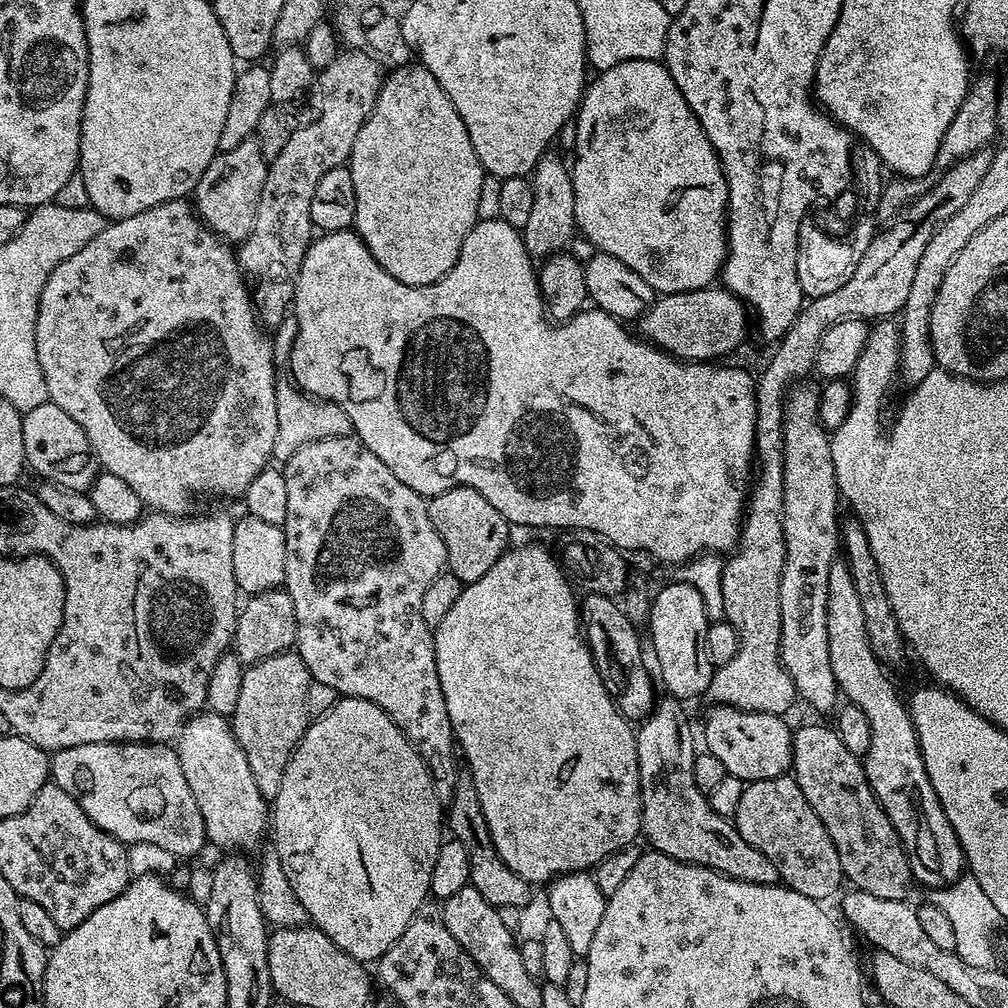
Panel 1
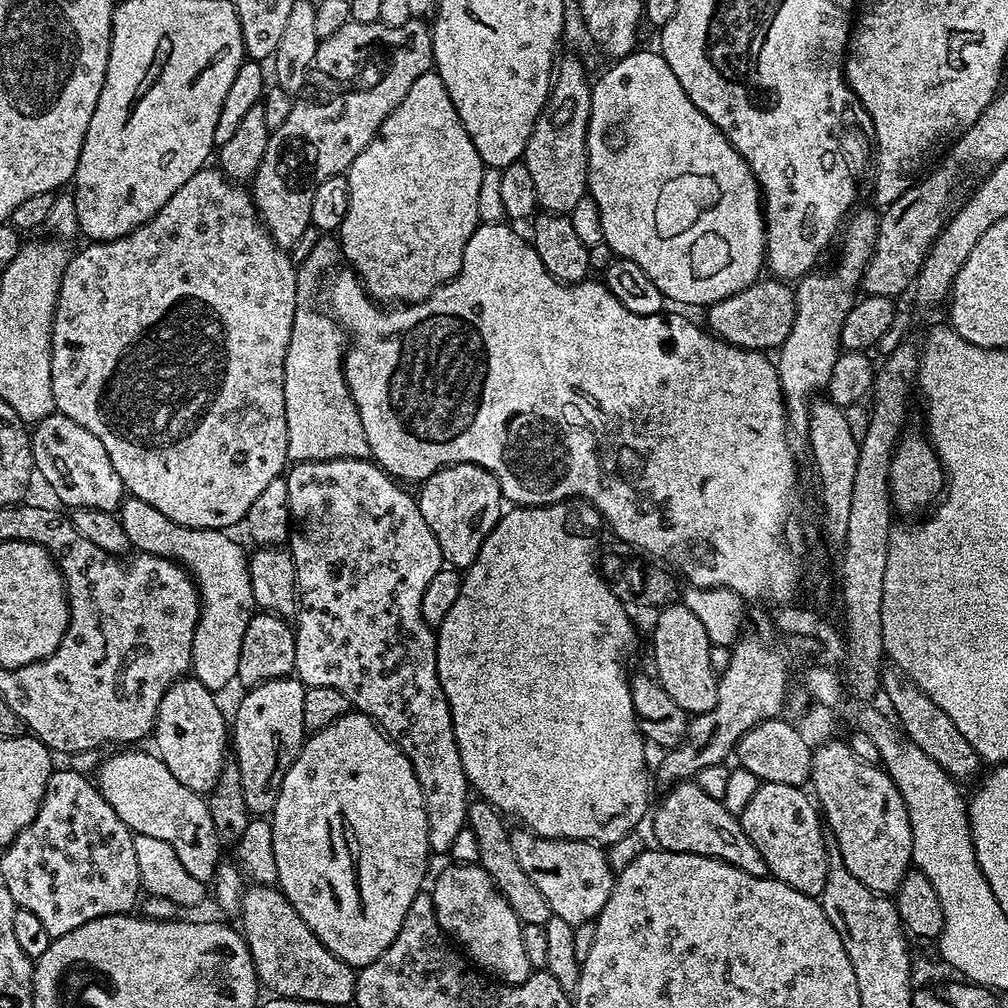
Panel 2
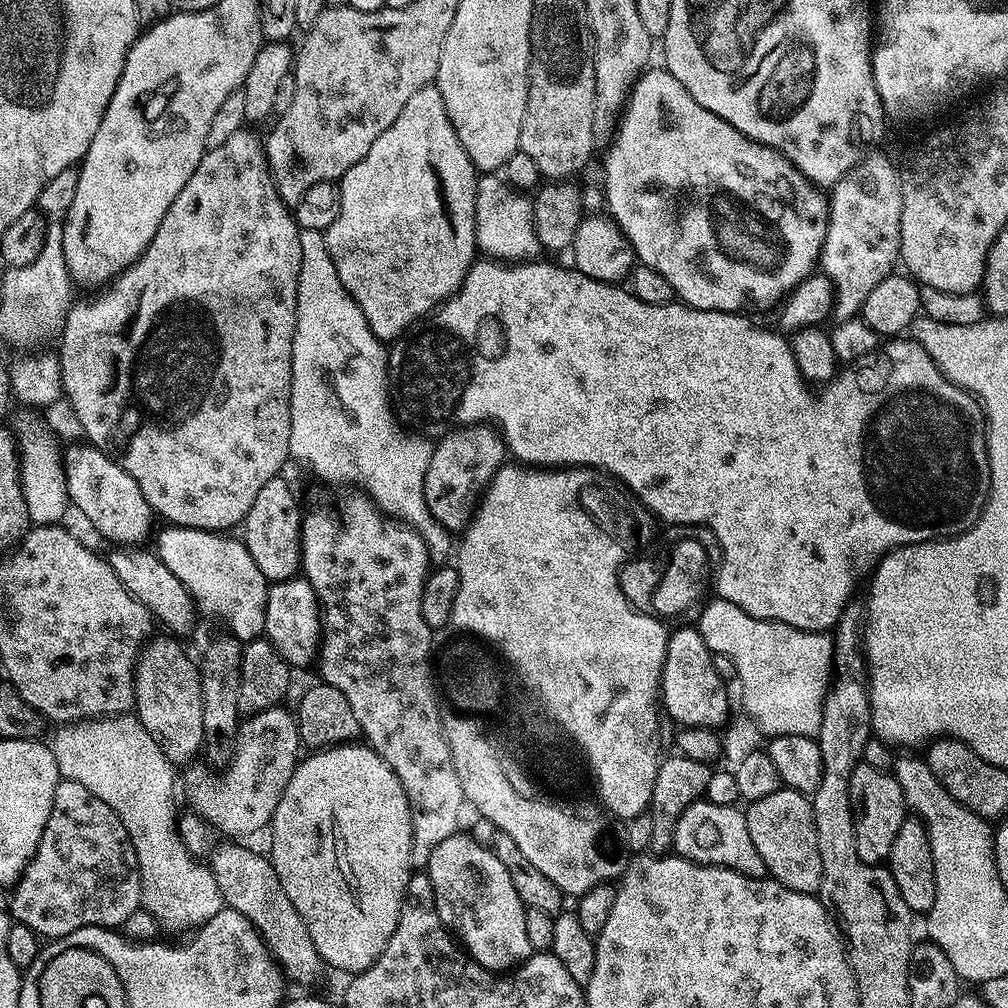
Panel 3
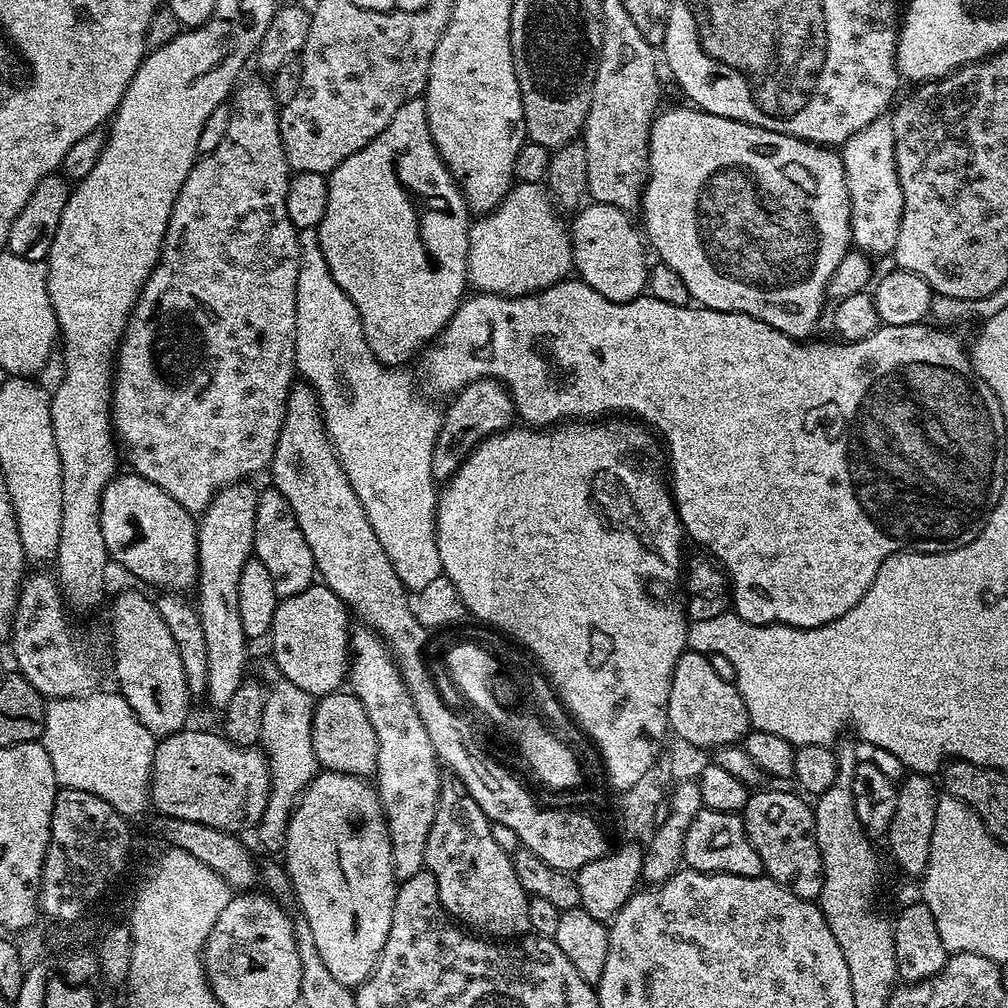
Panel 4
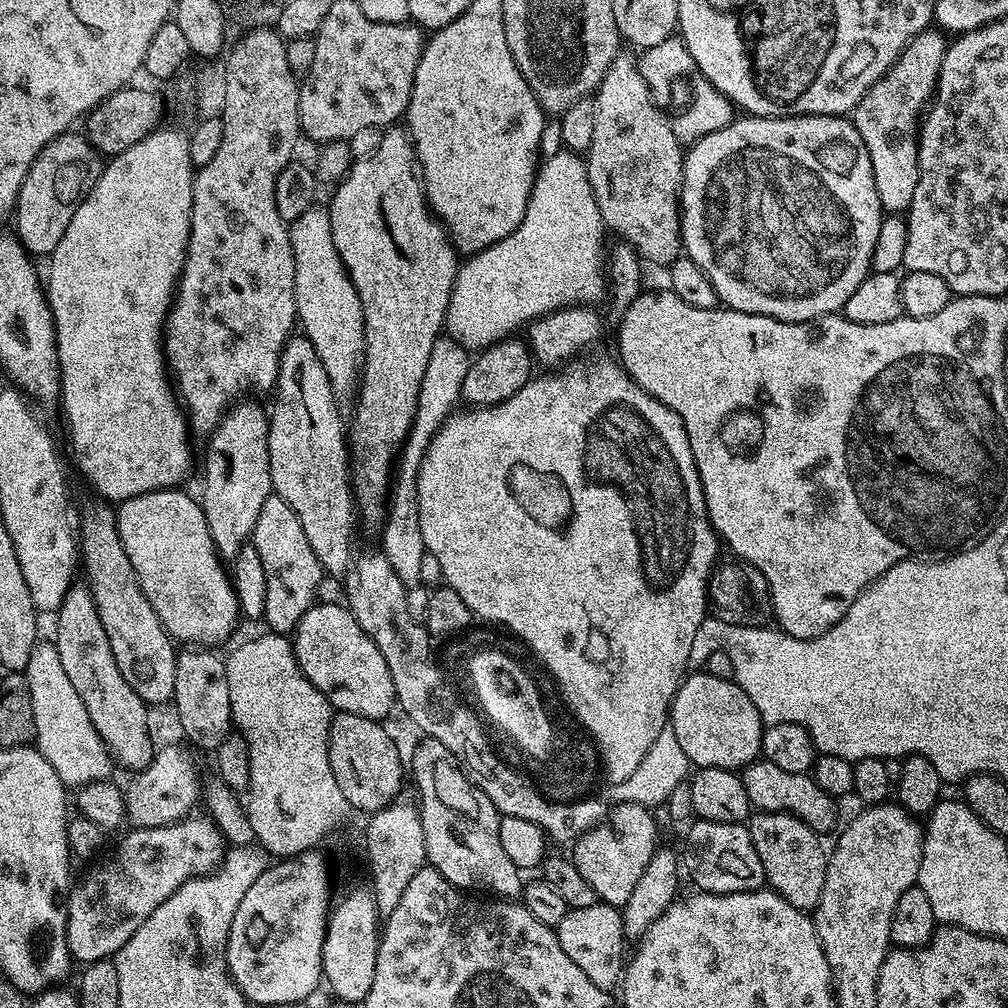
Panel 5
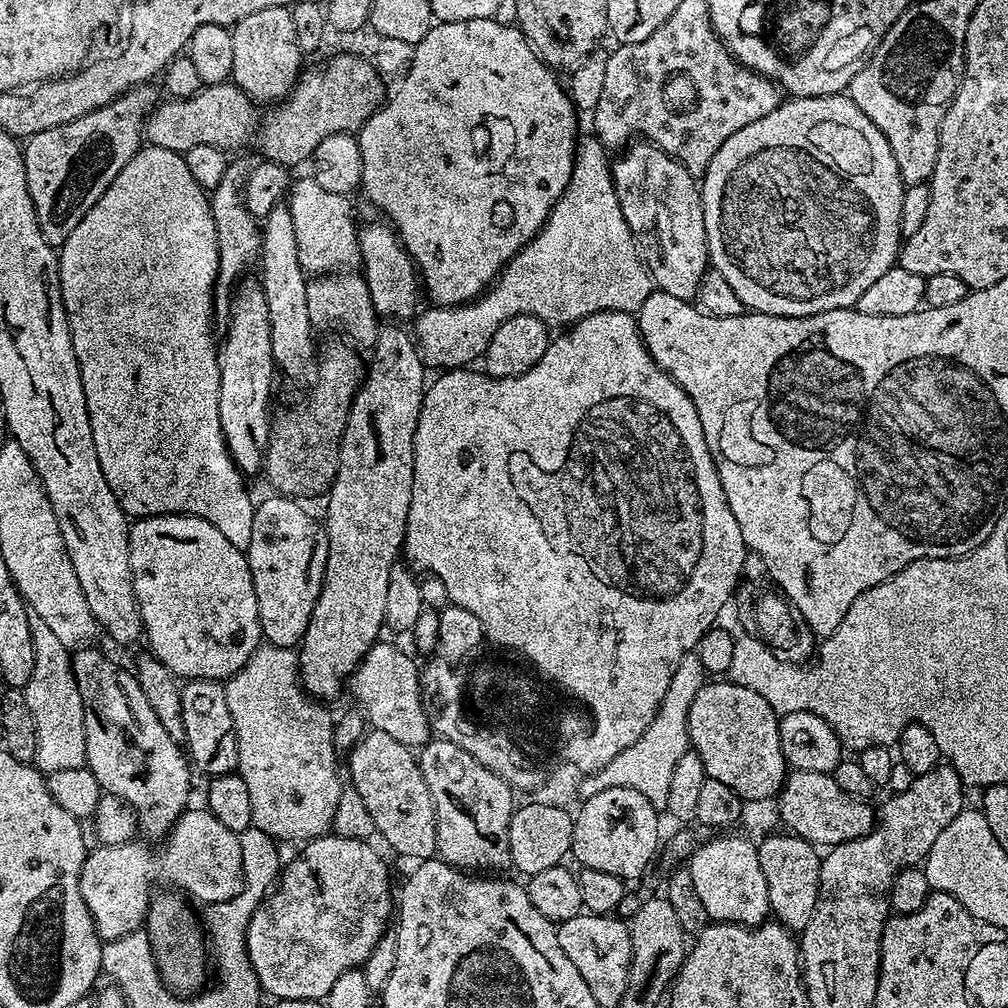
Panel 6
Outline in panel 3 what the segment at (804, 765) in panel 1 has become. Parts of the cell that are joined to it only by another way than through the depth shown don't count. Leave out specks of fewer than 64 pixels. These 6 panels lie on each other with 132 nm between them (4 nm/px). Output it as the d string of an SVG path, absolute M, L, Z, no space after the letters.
M861 762L850 774L850 798L852 819L856 822L856 849L862 862L880 864L887 861L898 826L906 819L904 792L892 774Z

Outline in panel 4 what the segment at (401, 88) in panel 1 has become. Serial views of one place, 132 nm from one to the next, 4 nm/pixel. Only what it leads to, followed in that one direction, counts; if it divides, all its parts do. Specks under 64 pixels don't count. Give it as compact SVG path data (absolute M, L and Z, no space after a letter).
M423 99L407 100L390 118L390 126L378 134L362 150L350 154L328 176L328 201L326 202L326 214L322 218L318 229L320 234L320 249L326 258L326 266L330 266L330 274L334 274L334 282L342 286L342 290L352 299L354 306L360 315L362 330L374 358L378 362L389 366L407 365L407 360L417 355L429 342L436 339L438 333L448 325L448 319L460 309L465 299L468 283L468 230L470 227L470 209L464 201L464 193L456 179L450 174L450 170L442 162L438 154L436 144L428 129L426 118L426 106Z

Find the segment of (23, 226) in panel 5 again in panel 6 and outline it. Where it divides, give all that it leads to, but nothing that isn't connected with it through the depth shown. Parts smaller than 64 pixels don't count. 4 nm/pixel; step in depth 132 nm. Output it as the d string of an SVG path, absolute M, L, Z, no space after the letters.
M137 86L116 100L101 103L97 112L77 114L73 121L27 137L22 148L26 186L38 226L48 244L59 246L70 238L70 230L82 222L90 206L94 206L110 182L118 178L122 166L140 151L146 117L157 103L155 100L148 86Z

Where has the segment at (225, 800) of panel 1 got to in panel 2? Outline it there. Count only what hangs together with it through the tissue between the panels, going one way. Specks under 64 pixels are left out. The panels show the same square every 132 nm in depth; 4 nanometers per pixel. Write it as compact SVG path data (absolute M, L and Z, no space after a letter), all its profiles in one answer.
M181 678L172 684L158 706L154 725L155 751L164 765L190 790L212 791L222 774L228 752L228 724L216 705L217 697L195 678Z

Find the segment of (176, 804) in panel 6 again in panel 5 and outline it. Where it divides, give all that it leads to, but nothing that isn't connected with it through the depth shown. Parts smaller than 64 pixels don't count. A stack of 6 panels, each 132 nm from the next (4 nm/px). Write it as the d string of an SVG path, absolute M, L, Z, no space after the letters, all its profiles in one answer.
M87 586L68 588L54 619L54 643L58 658L62 658L62 670L66 670L66 678L70 678L74 690L78 690L78 698L82 698L94 730L98 730L108 748L108 755L119 767L121 764L131 770L147 768L154 755L154 743L148 733L150 708L134 694L130 682L122 678L122 670L118 670L118 662L114 662L114 650L110 650L106 630L102 630L102 618L98 618L96 603Z

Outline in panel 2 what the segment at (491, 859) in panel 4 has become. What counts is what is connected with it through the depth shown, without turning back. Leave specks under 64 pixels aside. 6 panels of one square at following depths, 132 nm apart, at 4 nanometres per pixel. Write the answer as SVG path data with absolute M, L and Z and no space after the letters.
M452 862L449 865L449 868L441 870L432 888L430 884L430 895L440 928L453 941L458 940L466 948L465 955L485 973L511 985L528 980L533 968L527 961L523 947L523 924L506 898L494 886L490 874L486 874L479 863Z

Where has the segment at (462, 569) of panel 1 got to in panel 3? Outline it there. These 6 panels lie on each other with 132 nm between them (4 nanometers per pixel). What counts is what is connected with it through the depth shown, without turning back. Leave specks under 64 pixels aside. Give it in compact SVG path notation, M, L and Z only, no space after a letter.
M483 423L460 426L448 431L452 432L446 433L440 441L435 441L432 456L428 459L424 493L426 506L434 519L443 528L460 530L470 519L470 512L463 508L463 504L472 495L475 497L505 463L506 445L495 427L485 426Z

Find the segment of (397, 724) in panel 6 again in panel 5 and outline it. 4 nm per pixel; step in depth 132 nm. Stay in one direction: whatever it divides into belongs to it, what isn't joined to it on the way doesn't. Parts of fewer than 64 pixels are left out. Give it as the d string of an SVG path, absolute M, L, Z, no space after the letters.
M317 602L302 614L296 631L291 637L292 650L296 660L304 671L304 677L332 703L336 712L358 714L362 718L383 721L384 715L396 704L394 682L390 678L390 666L386 666L386 658L382 658L382 650L358 626L356 619L343 603L323 604Z

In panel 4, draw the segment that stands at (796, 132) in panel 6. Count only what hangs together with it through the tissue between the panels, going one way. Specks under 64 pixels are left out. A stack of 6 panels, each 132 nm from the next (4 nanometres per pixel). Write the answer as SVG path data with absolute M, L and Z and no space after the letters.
M687 106L688 108L668 108L657 111L655 120L652 121L652 129L650 130L650 142L648 143L648 182L644 186L644 194L642 197L642 213L644 212L643 231L646 233L647 243L650 245L651 251L656 251L661 261L670 266L670 270L674 270L674 274L678 274L678 278L682 278L682 282L686 282L686 290L689 297L701 308L712 308L716 312L741 312L747 316L753 316L755 320L761 320L770 325L774 330L778 330L782 334L786 334L792 340L801 342L807 341L808 336L812 332L812 327L820 320L820 307L826 304L826 293L828 283L834 274L834 270L838 270L838 262L842 262L842 258L850 251L852 244L852 211L850 210L850 198L848 197L848 187L846 186L846 174L844 173L844 163L840 161L839 151L833 150L828 146L813 144L811 140L799 140L785 132L775 132L774 130L766 130L762 126L754 126L746 122L738 122L730 118L722 118L718 114L710 114L702 112L695 106Z

